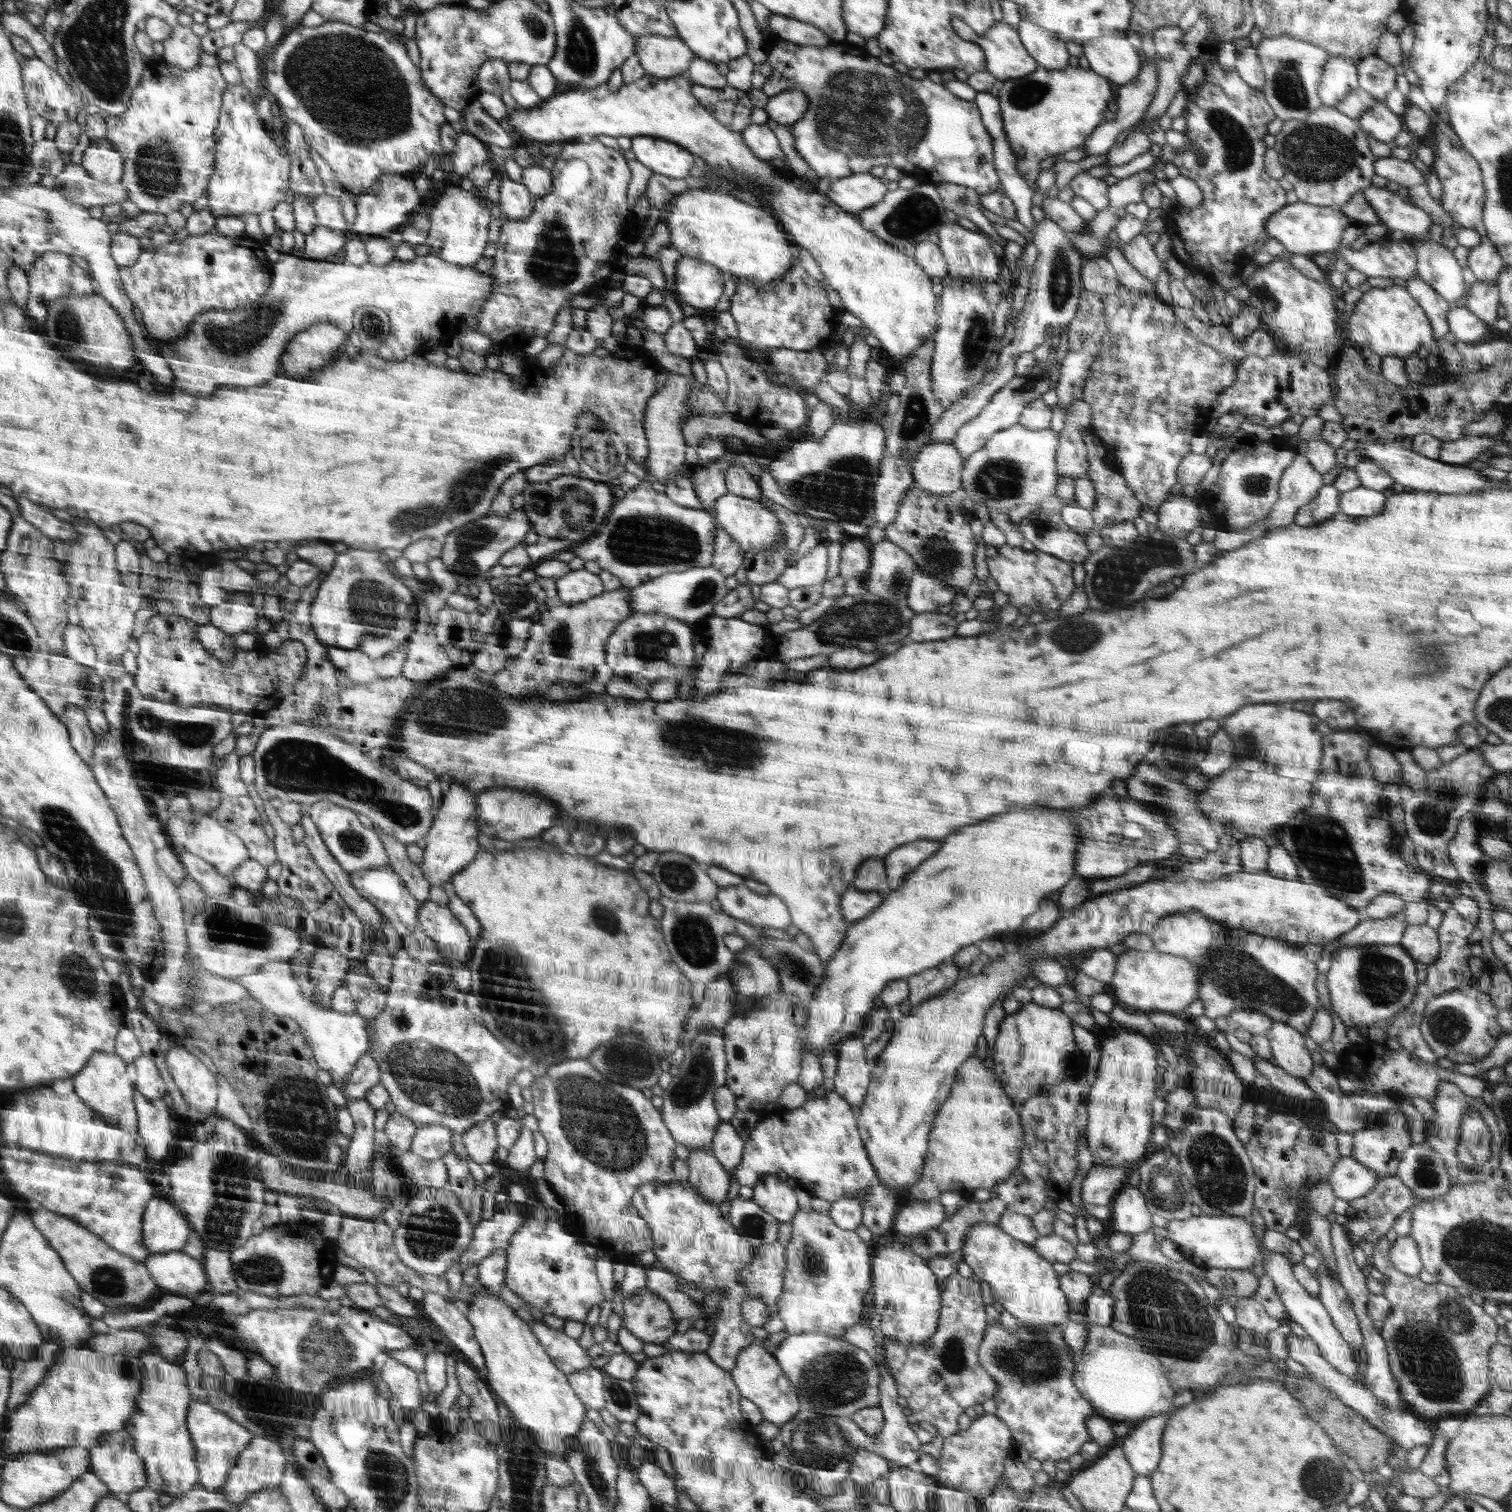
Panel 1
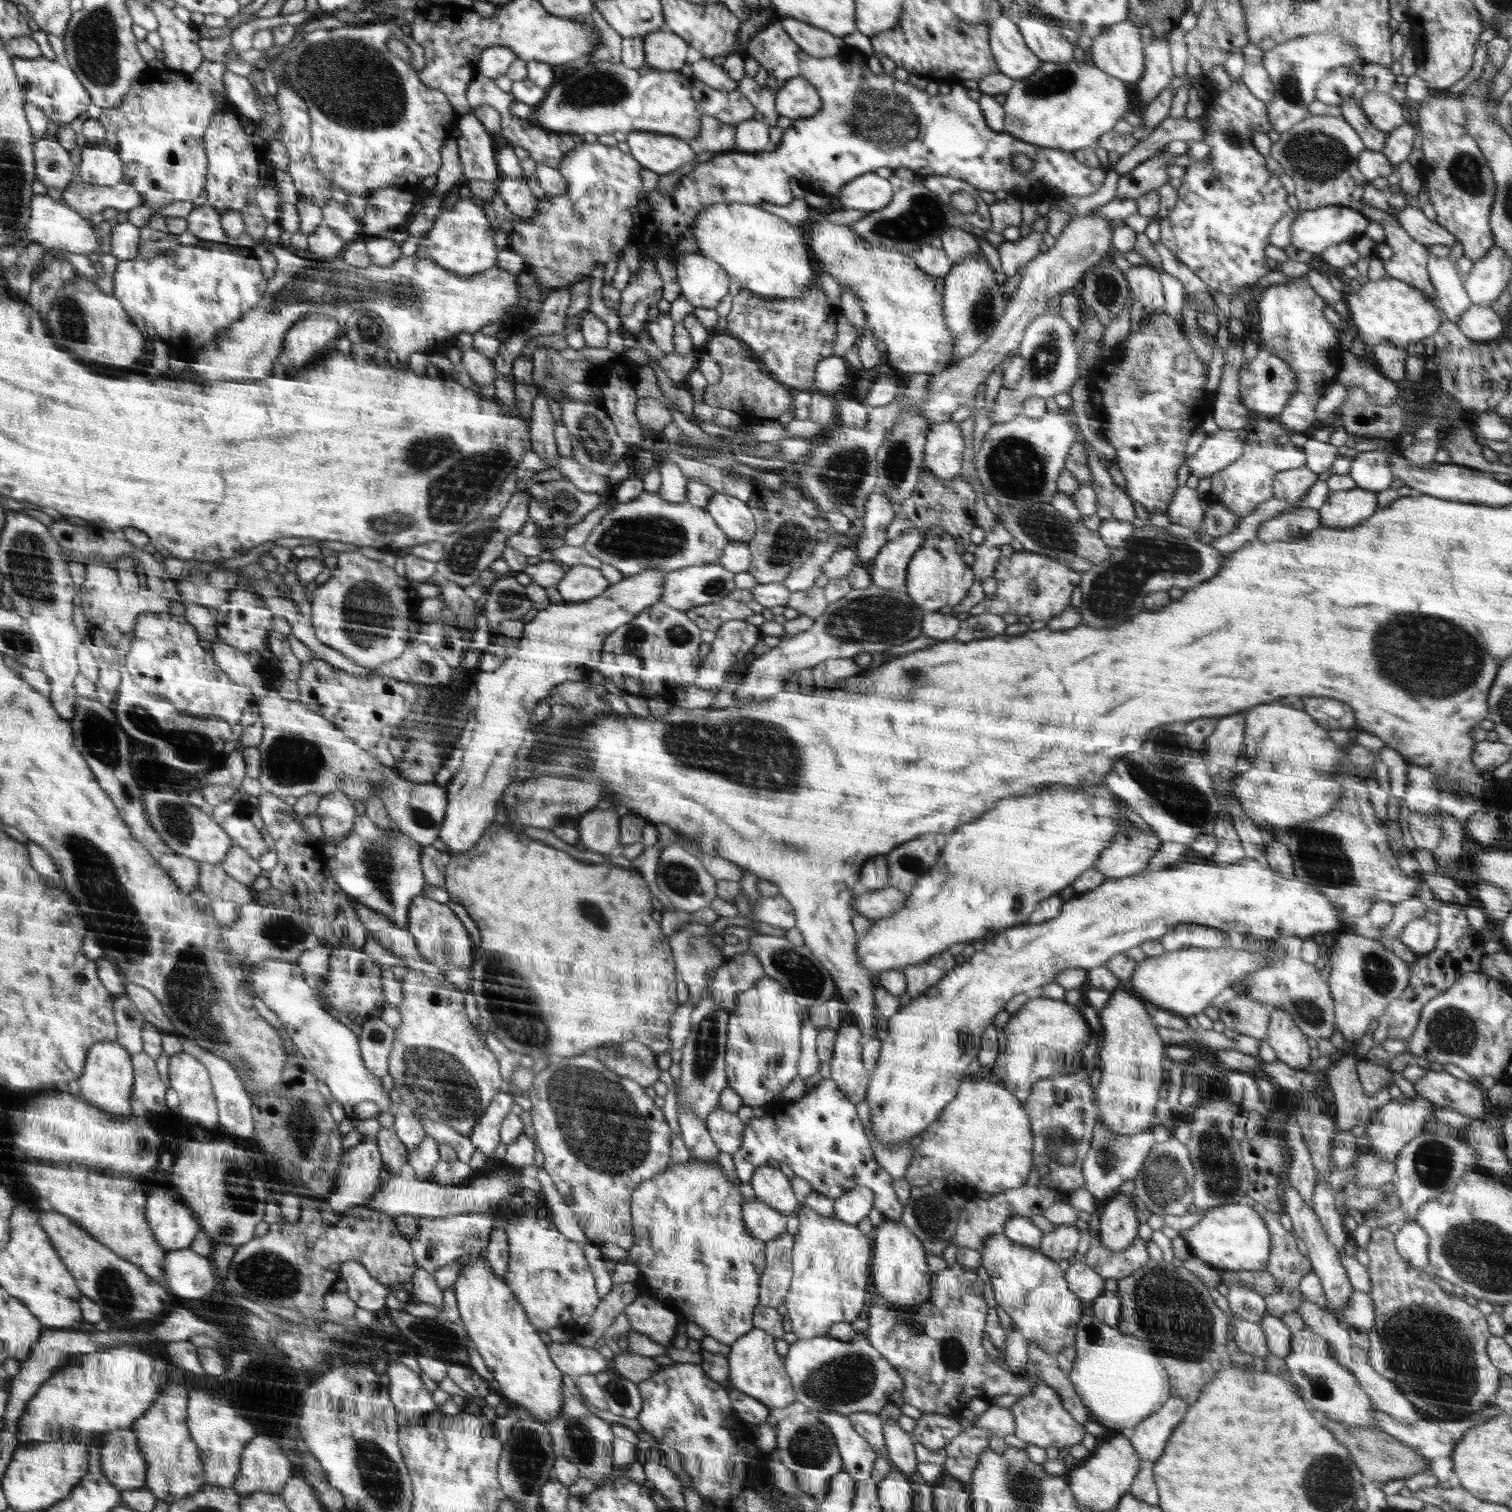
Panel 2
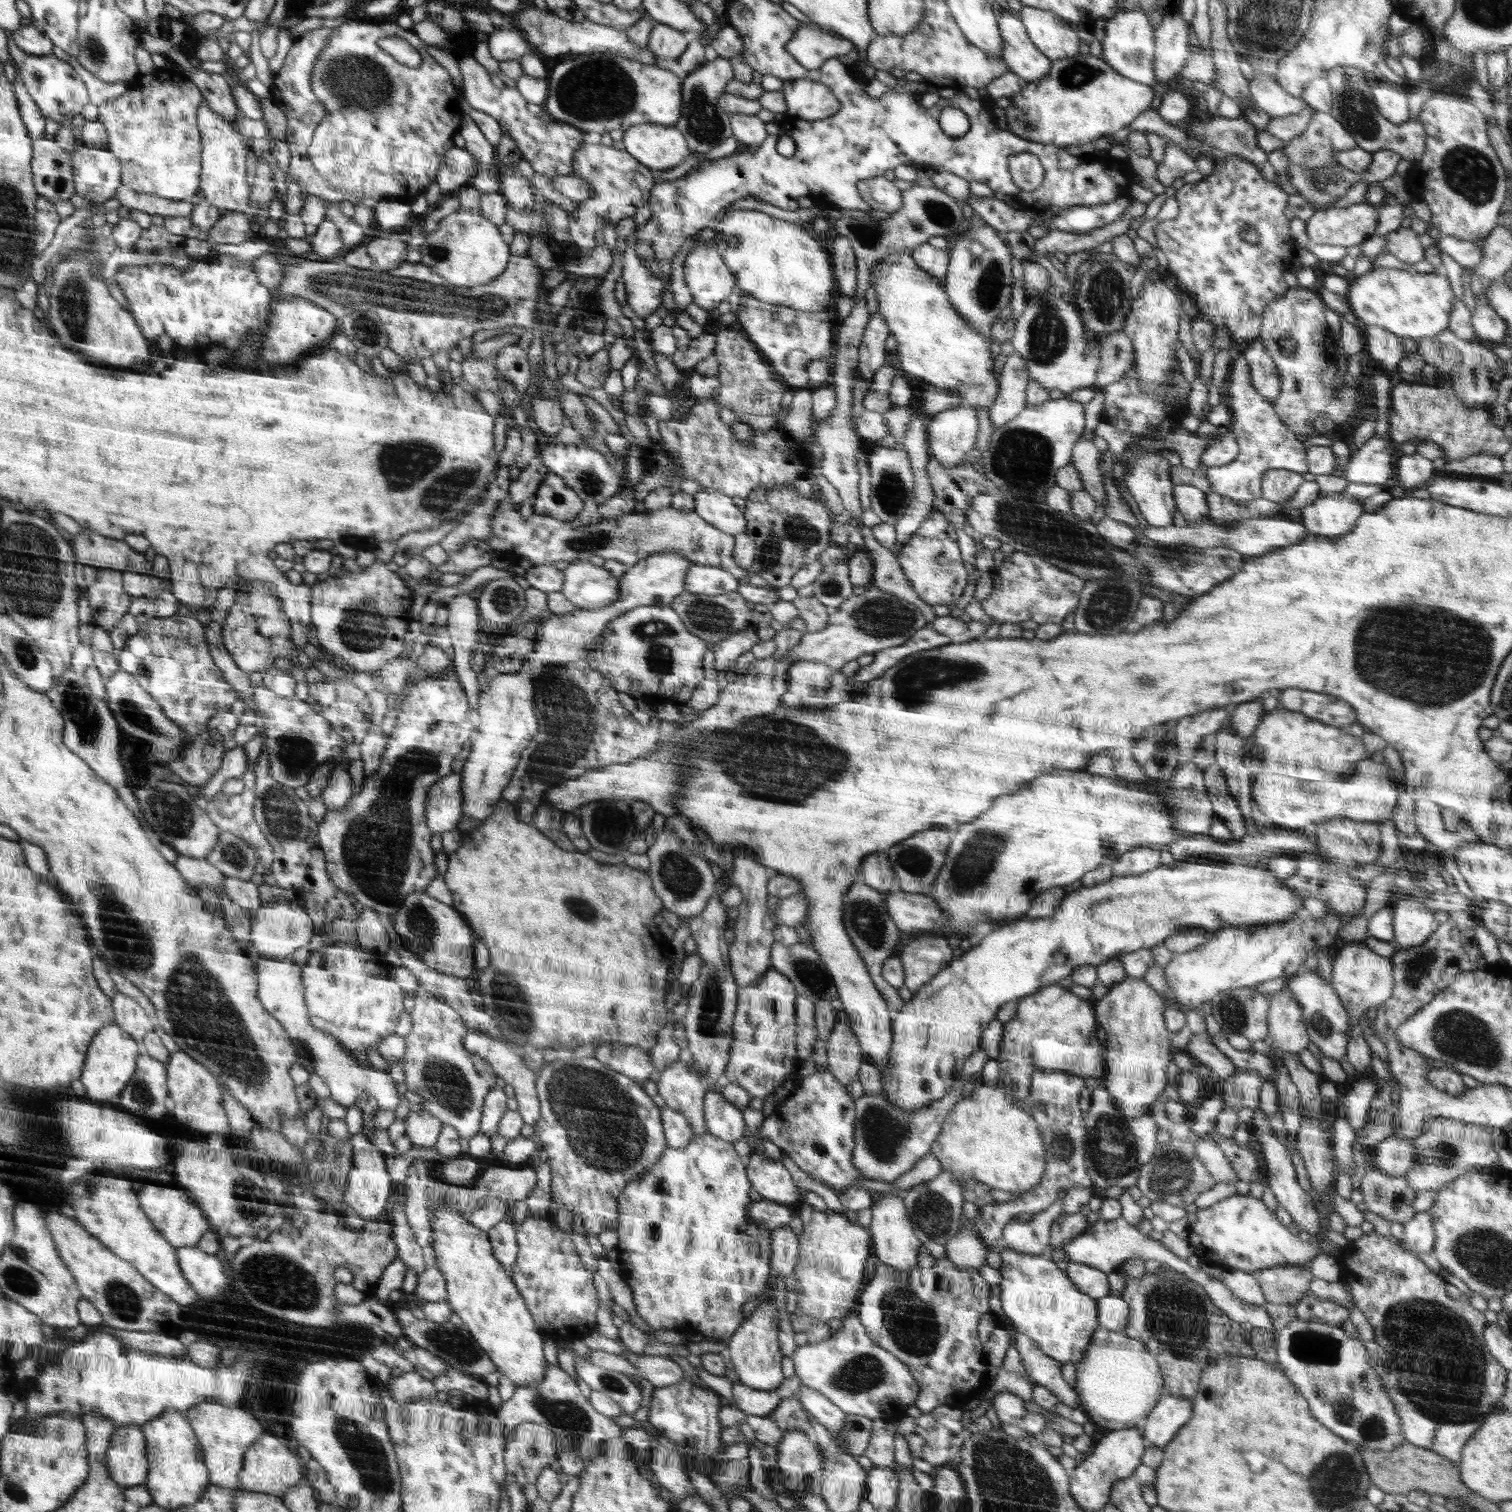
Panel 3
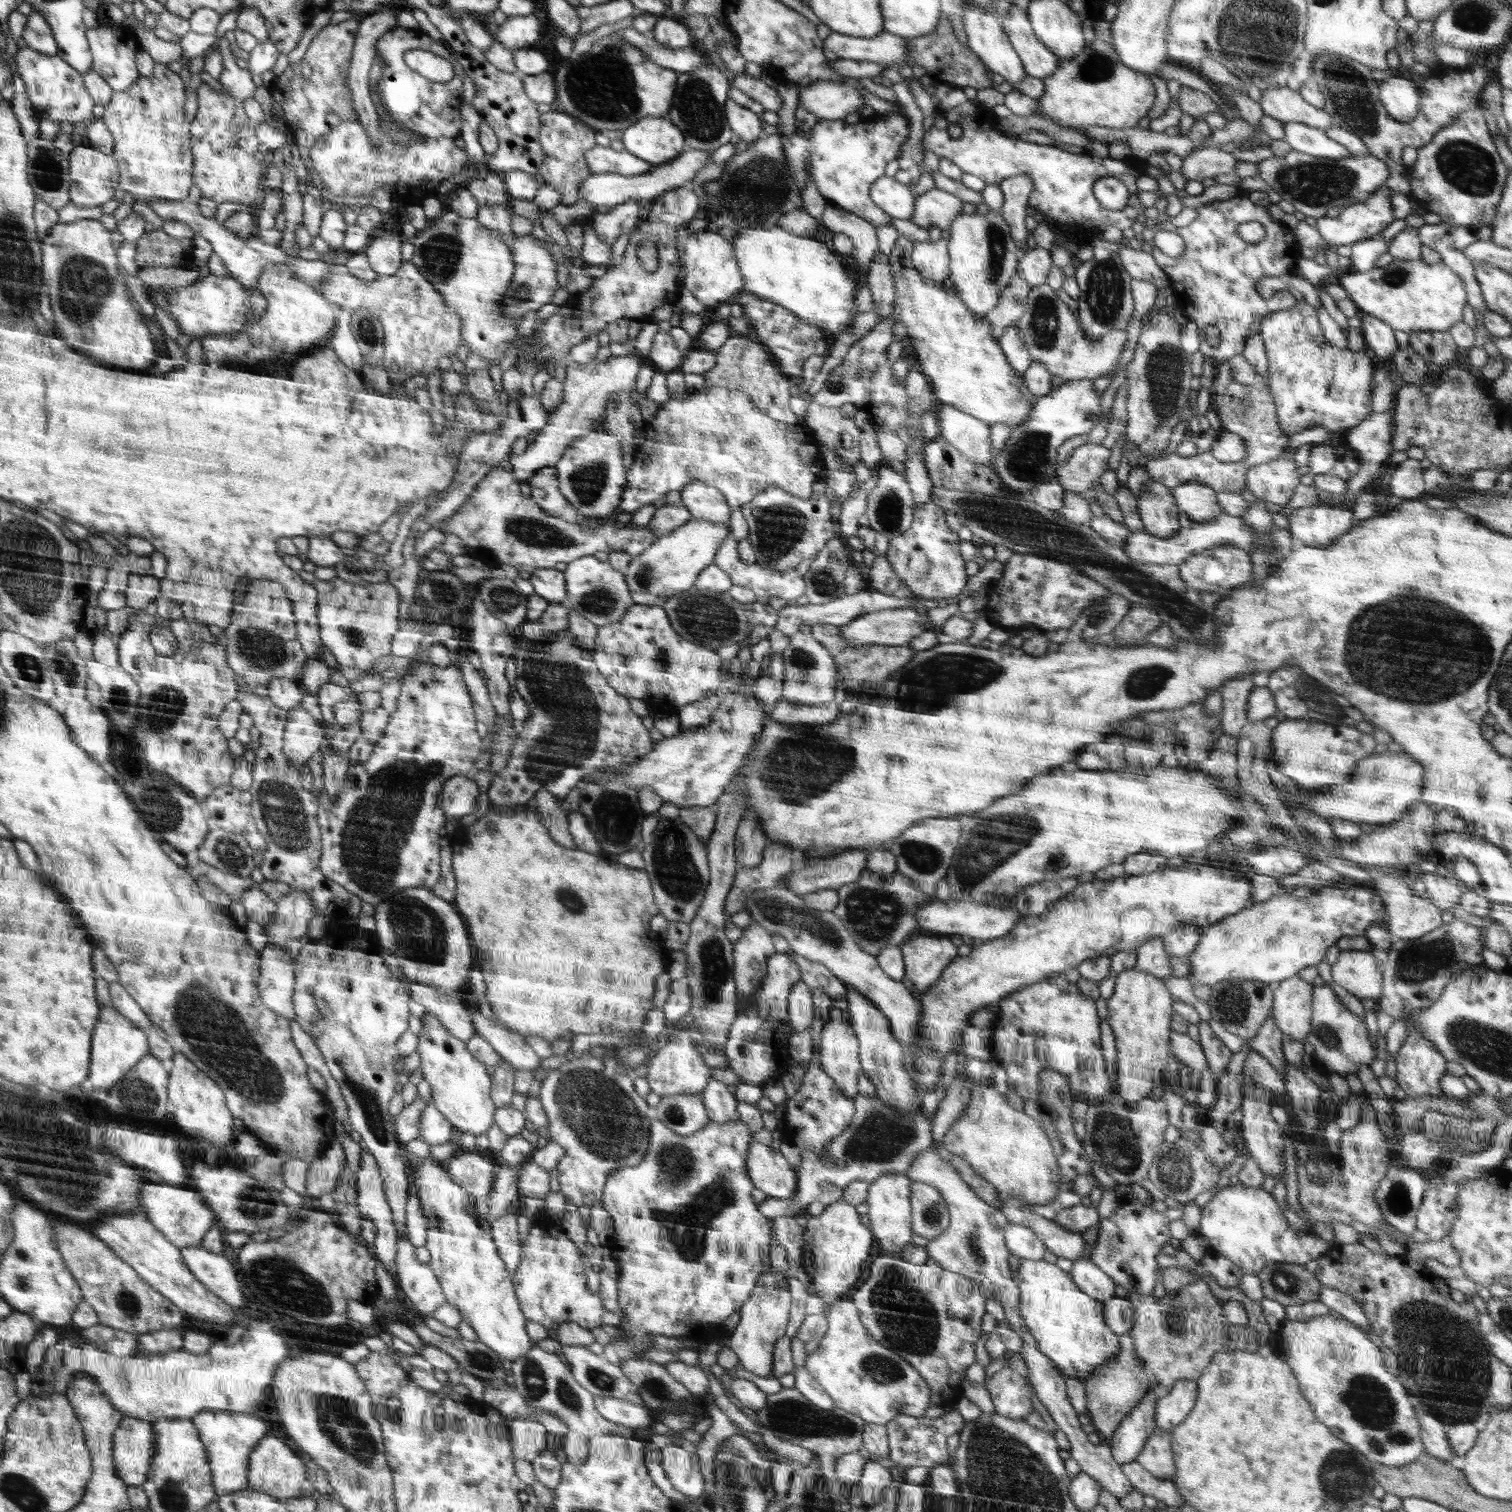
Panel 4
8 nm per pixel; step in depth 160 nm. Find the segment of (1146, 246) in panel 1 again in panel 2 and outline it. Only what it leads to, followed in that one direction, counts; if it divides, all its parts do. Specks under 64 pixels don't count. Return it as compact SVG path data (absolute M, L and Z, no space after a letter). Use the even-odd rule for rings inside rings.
M1132 265L1125 275L1131 296L1142 304L1142 310L1152 317L1164 312L1164 291L1160 282L1160 273L1152 265Z

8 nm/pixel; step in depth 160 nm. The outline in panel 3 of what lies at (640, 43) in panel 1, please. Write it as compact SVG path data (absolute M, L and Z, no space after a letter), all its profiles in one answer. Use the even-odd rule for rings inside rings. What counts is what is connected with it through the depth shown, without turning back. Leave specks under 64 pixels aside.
M660 23L654 24L651 30L648 50L654 58L678 58L686 50L686 38L679 29L672 28Z

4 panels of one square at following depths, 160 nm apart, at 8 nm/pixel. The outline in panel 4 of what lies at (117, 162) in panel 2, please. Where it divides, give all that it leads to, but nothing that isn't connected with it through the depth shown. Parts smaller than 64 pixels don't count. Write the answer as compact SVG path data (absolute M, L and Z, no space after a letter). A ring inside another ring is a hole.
M81 144L68 159L69 199L74 205L101 206L112 200L118 186L118 166L111 154Z

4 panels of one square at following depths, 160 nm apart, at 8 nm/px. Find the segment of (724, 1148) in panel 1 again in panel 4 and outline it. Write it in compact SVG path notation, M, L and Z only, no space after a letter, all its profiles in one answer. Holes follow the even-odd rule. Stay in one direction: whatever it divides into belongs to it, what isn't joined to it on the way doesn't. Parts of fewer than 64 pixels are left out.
M711 1078L701 1095L711 1122L734 1122L734 1118L738 1120L736 1098L724 1082Z

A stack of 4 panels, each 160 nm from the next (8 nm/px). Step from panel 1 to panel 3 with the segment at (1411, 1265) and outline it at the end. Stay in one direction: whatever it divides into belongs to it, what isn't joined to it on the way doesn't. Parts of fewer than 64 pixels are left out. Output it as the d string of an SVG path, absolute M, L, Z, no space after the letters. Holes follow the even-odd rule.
M1428 1211L1416 1213L1404 1226L1404 1239L1406 1246L1412 1254L1432 1252L1435 1243L1433 1220Z

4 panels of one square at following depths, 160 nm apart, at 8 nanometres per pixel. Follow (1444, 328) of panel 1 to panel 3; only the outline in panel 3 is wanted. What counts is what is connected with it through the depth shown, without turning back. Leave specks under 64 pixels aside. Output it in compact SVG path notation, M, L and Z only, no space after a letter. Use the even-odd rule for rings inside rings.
M1400 227L1385 236L1385 247L1404 262L1416 264L1425 259L1425 249L1420 244L1418 235L1409 227Z

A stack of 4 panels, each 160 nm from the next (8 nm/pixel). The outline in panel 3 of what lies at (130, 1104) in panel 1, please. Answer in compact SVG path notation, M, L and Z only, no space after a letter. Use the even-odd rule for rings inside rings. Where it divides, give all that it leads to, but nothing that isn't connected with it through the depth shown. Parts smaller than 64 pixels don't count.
M114 1022L104 1027L104 1032L96 1036L96 1044L91 1044L88 1052L88 1068L84 1070L84 1076L80 1078L86 1090L88 1100L92 1102L110 1102L120 1096L128 1080L134 1074L136 1058L138 1056L138 1046L136 1040L132 1038L118 1023Z

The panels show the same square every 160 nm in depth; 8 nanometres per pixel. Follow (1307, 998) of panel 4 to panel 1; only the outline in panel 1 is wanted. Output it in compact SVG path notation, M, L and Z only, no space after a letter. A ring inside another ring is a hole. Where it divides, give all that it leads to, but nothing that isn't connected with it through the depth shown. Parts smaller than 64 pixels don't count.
M1273 1021L1265 1035L1278 1067L1302 1081L1311 1076L1314 1063L1301 1032L1285 1022Z

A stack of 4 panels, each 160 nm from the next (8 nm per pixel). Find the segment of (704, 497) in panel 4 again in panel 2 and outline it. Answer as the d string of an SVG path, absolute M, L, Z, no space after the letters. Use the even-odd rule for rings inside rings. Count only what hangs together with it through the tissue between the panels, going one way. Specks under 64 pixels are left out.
M714 493L705 508L732 541L748 542L756 535L757 521L746 501L729 494Z

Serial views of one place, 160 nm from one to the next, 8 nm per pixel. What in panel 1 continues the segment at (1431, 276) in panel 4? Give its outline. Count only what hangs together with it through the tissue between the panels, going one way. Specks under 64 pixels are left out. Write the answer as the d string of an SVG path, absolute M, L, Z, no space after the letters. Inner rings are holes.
M1372 287L1363 292L1354 306L1348 325L1348 338L1354 340L1360 348L1370 348L1371 352L1382 357L1396 356L1404 359L1417 354L1418 349L1433 349L1432 328L1424 309L1412 298L1406 288Z

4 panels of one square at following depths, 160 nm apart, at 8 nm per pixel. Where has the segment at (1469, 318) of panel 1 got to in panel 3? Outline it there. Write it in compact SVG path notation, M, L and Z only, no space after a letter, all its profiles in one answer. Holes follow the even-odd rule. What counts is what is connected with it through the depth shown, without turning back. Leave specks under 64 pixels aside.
M1478 303L1476 305L1471 314L1470 324L1479 341L1495 345L1502 342L1506 336L1507 329L1504 320L1488 304Z

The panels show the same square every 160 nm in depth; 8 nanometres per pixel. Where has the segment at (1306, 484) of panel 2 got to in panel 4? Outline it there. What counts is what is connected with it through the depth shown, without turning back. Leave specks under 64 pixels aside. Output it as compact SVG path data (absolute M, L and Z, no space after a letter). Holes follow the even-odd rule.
M1314 427L1291 435L1287 444L1288 448L1284 450L1282 456L1278 456L1276 460L1270 460L1268 464L1258 464L1247 472L1245 476L1247 489L1264 501L1277 505L1288 504L1294 494L1294 488L1300 484L1301 477L1292 462L1292 457L1302 444L1312 444L1314 436L1316 436L1314 445L1324 444L1329 438L1328 434L1322 434L1326 432L1326 429Z

